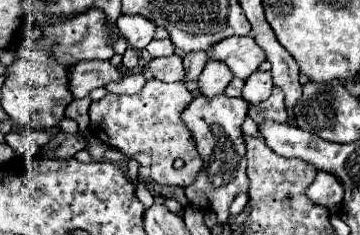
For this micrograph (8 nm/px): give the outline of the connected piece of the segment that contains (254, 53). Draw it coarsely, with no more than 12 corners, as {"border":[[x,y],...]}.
{"border":[[252,36],[216,42],[210,60],[246,80],[266,60]]}

